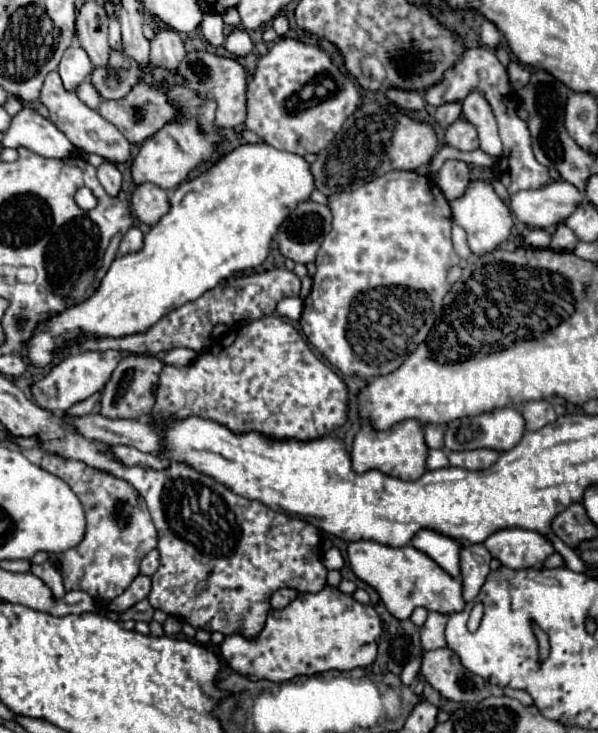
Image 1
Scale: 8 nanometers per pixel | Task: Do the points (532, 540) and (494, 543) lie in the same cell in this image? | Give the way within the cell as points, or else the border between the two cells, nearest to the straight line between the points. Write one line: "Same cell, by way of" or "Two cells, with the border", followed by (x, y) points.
Same cell, by way of (496, 537)

